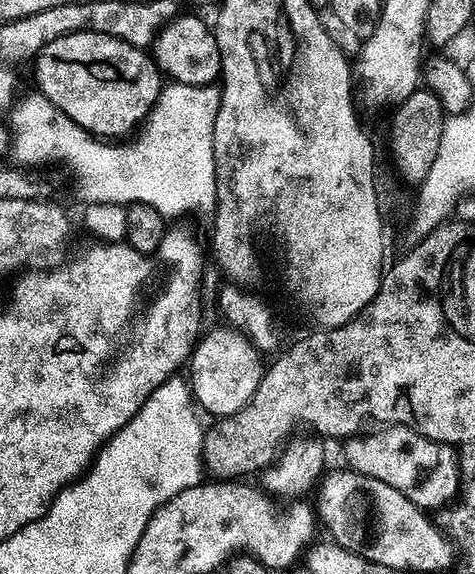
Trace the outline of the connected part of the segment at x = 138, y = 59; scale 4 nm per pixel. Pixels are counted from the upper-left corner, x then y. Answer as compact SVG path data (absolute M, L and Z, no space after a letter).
M95 31L56 37L42 47L36 62L37 90L95 137L120 137L116 135L137 128L149 116L164 86L162 72L143 48Z

